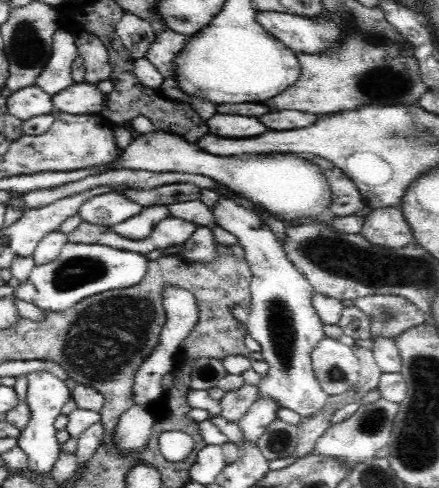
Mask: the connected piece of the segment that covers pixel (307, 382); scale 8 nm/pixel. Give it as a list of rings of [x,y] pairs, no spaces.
[[[220,197],[213,215],[220,228],[236,236],[252,273],[249,284],[251,304],[244,325],[247,334],[258,343],[263,360],[268,363],[268,372],[256,387],[256,399],[270,399],[299,418],[311,417],[329,400],[314,374],[310,359],[314,347],[326,337],[326,324],[313,307],[312,285],[287,257],[273,230],[254,211]]]

